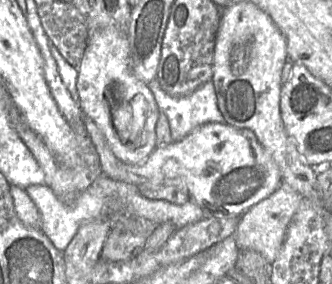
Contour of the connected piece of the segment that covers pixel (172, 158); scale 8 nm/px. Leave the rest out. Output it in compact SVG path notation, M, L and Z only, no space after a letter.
M226 123L200 125L182 140L156 147L141 164L120 161L116 179L131 185L147 181L160 184L165 180L181 180L187 186L189 199L205 211L205 216L215 217L240 217L281 184L278 166L255 134Z

